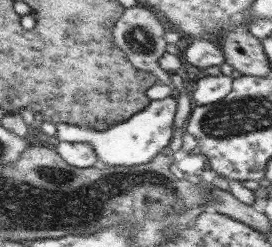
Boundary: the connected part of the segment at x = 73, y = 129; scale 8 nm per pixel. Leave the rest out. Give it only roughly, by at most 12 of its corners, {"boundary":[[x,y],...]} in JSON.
{"boundary":[[178,99],[104,131],[55,123],[58,142],[92,144],[99,166],[144,165],[168,152]]}

